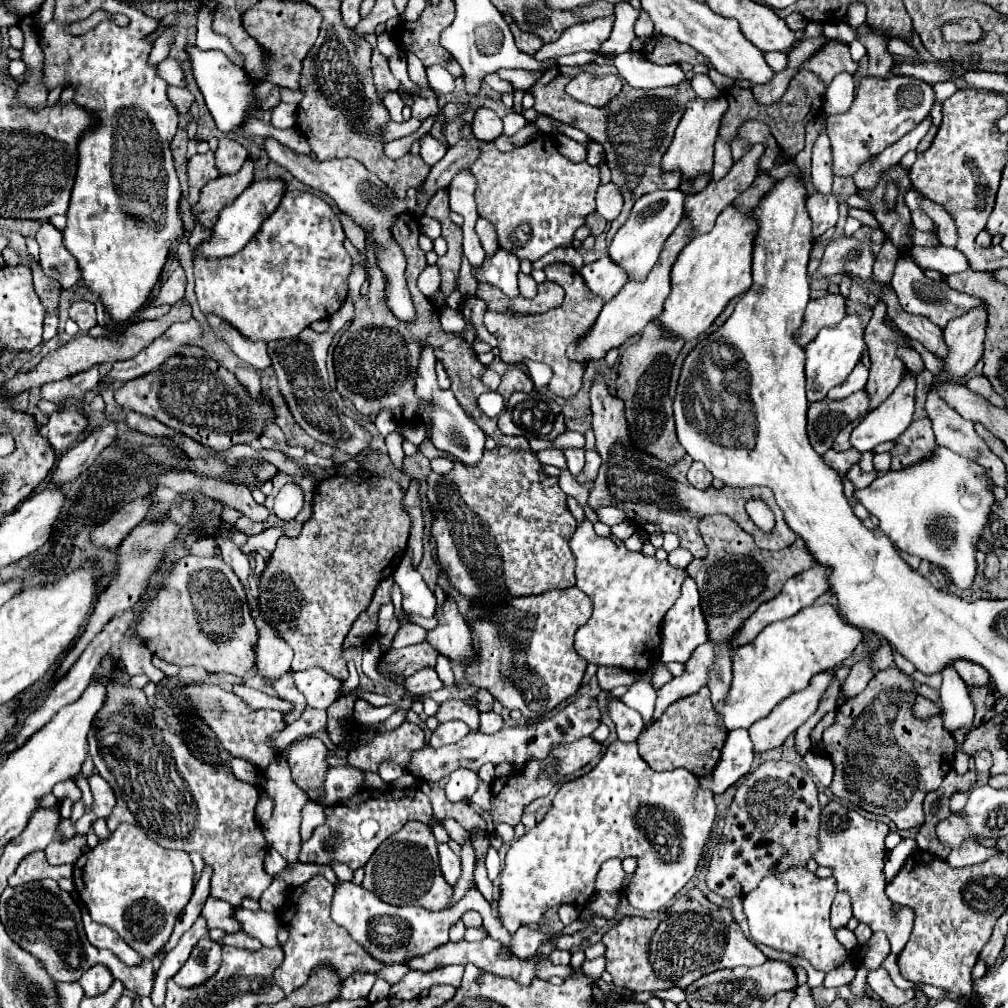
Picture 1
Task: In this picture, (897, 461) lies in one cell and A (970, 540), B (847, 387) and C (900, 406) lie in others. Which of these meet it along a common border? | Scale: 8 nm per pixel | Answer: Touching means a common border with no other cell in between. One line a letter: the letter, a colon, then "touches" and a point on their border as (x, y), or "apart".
A: touches (914, 463)
B: apart
C: touches (904, 432)

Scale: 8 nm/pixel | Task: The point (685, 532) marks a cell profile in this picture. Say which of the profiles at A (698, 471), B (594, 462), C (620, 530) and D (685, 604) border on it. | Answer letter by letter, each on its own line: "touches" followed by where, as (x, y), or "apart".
A: touches (691, 483)
B: touches (600, 464)
C: touches (632, 523)
D: apart

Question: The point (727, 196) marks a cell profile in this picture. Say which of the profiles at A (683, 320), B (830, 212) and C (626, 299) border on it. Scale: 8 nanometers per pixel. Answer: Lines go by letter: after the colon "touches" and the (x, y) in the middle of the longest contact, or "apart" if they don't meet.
A: touches (714, 222)
B: apart
C: touches (691, 222)

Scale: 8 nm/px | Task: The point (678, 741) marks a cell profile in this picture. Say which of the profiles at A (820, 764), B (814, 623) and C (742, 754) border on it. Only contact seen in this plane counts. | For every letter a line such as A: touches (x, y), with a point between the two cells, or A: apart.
A: apart
B: touches (721, 717)
C: touches (718, 758)

